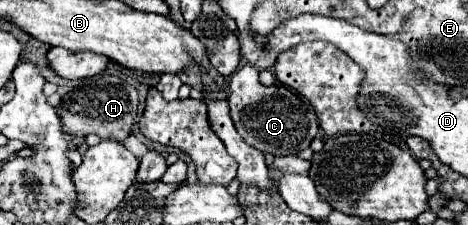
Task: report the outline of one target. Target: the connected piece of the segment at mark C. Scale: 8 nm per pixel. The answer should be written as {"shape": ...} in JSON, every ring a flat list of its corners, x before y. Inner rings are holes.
{"shape":[[249,64,241,66,231,76,227,102,231,106,231,120,241,138,261,152,271,152,275,156,295,156,301,150,309,148,319,130,317,116,311,116,313,108,305,106,303,98,291,94,291,90,287,90,283,84,263,86,259,82,259,70]]}

